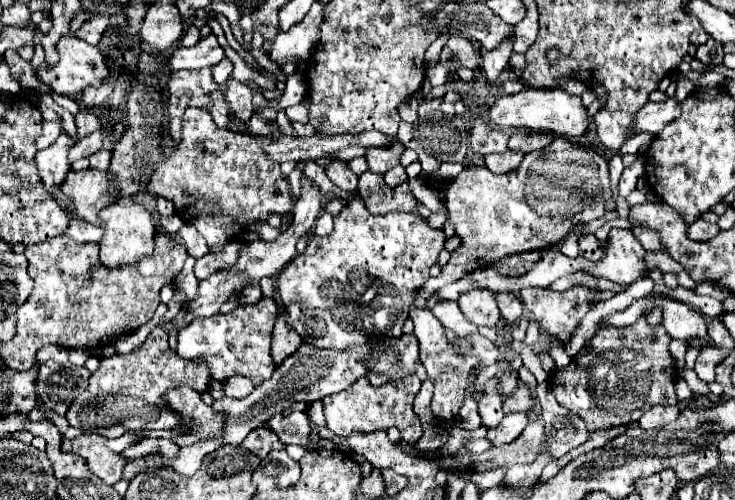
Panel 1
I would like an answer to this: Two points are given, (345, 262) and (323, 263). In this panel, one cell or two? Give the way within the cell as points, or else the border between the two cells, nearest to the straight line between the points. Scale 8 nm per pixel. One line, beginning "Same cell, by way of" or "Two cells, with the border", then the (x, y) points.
Same cell, by way of (334, 260)

